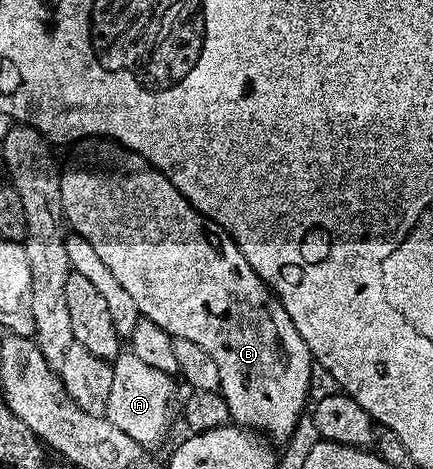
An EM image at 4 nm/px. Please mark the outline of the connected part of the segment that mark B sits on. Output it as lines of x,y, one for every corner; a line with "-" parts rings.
109,141
94,143
97,144
94,147
87,148
82,153
81,160
74,167
68,168
66,166
62,170
61,196
63,197
66,224
76,234
83,236
87,241
91,241
95,253
99,253
99,257
107,264
107,269
111,269
111,273
115,273
119,285
123,285
123,289
127,289
127,293
131,293
131,298
135,300
135,305
141,310
144,318
155,321
155,325
159,325
174,339
186,339
187,341
195,341
195,345
203,345
203,349
207,349
207,353
211,353
211,357
215,357
215,366
219,369
219,381
221,382
219,390
222,397
227,401
229,418
236,426
246,428
253,433
260,433
270,440
288,440
302,412
306,410
305,398
309,395
309,382
313,379
313,371
315,372
313,354
307,349
303,337
299,337
299,329
295,329
295,321
291,321
287,309
283,309
281,300
258,277
255,269
251,269
251,265
247,265
247,257
243,257
239,245
229,236
229,232
223,230
212,219
195,210
185,200
183,193
179,193
179,189
175,189
175,185
171,185
171,181
162,171
157,170
156,167
150,167
148,161
141,155
137,155
120,145
114,145

